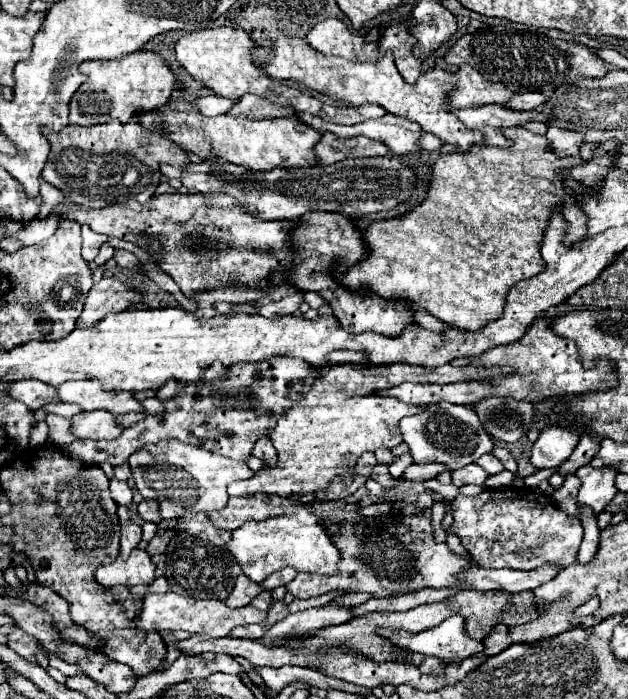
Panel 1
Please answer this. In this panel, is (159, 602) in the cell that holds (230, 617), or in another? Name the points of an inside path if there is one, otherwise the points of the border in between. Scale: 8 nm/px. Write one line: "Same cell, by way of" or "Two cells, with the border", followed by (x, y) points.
Same cell, by way of (182, 606)

